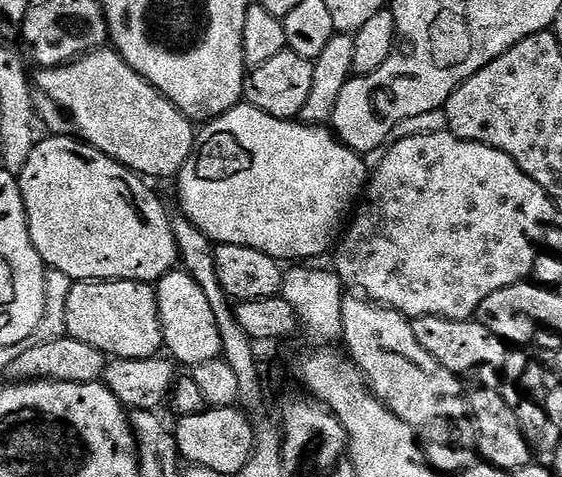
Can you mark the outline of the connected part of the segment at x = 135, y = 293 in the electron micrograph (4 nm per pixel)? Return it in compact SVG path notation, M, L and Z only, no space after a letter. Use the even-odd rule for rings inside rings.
M93 280L90 282L73 281L70 296L66 299L67 337L82 340L82 344L91 344L106 356L142 360L155 358L165 349L164 329L158 312L155 285L146 282L114 282L111 280Z

